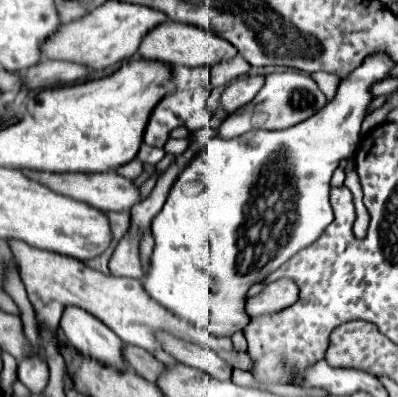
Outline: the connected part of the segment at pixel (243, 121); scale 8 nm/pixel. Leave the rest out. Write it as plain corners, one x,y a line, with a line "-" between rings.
282,71
282,73
270,73
266,75
264,87
258,91
258,95
244,107
240,107
236,113
228,115
218,128
220,137
238,137
252,129
286,129
292,127
308,117
312,117
316,111
320,111
326,105
326,95
318,89
318,85
310,79
308,73
302,71

